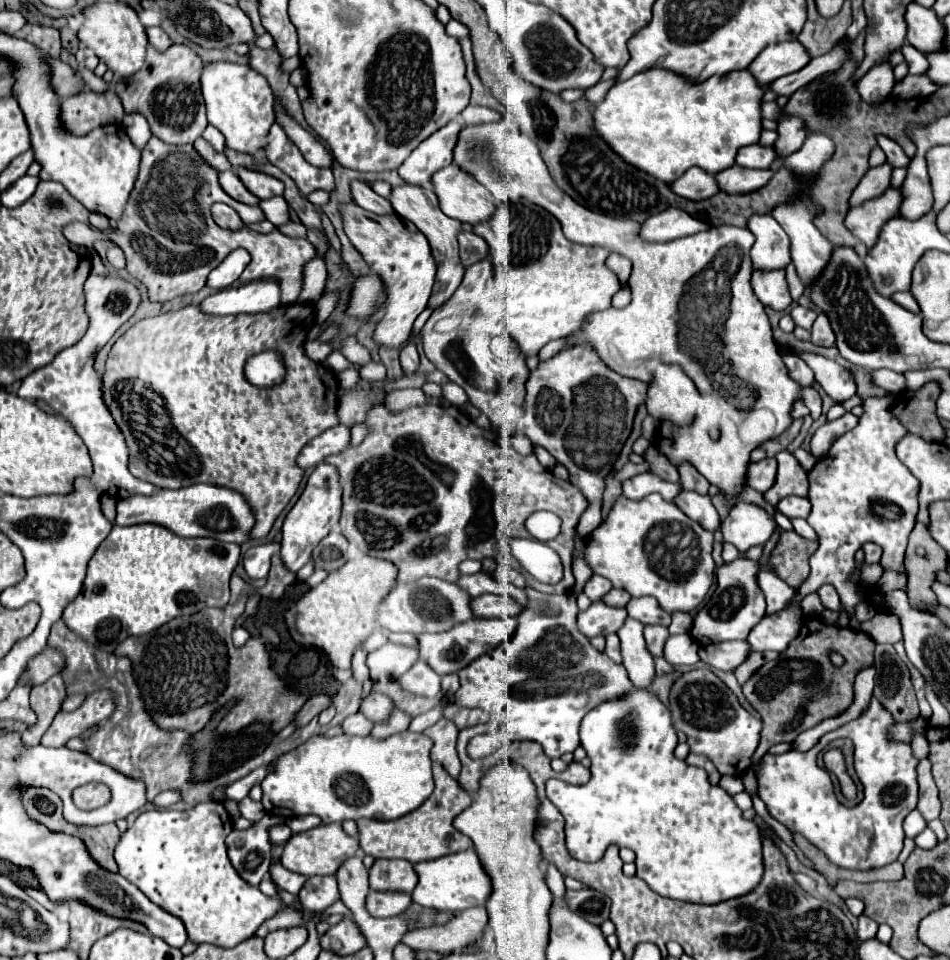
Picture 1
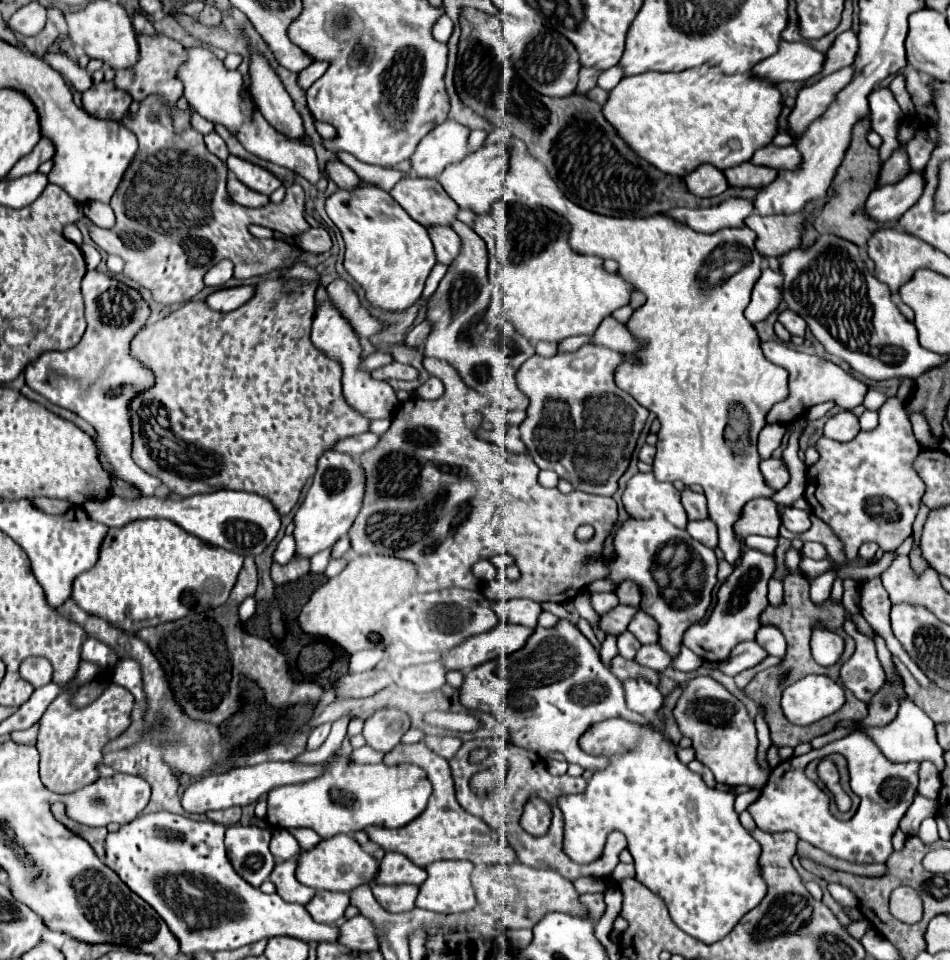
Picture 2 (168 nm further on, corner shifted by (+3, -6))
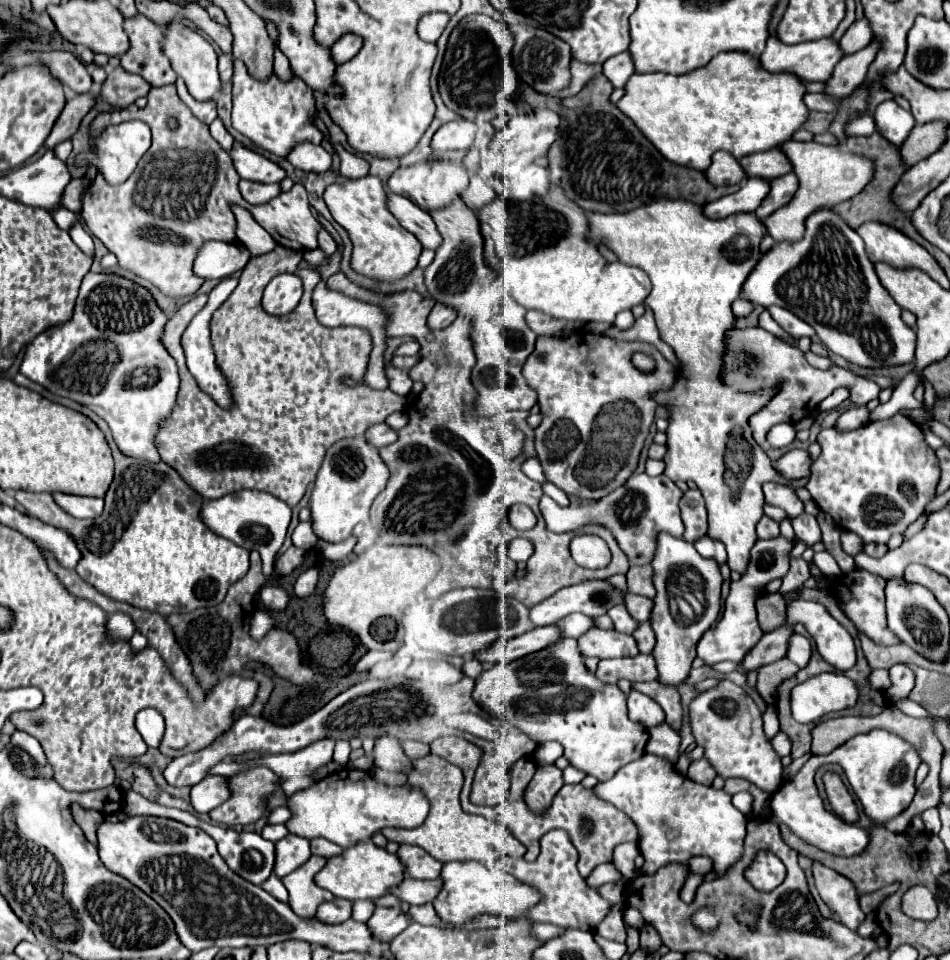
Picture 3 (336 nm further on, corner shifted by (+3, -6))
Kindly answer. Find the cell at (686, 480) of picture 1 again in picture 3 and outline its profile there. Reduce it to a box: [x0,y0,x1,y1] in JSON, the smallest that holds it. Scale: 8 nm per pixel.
[680,490,708,542]

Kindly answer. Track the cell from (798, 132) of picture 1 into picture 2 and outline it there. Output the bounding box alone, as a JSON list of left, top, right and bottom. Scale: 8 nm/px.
[788,66,854,136]

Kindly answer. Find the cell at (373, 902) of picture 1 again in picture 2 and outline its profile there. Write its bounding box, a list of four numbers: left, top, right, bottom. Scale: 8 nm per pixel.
[372,884,418,912]

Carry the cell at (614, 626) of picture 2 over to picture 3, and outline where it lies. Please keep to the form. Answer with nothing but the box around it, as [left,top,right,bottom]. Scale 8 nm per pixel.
[626,594,652,622]

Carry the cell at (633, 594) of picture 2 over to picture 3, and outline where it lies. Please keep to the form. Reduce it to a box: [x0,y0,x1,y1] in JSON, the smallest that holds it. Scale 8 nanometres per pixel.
[628,566,656,598]

